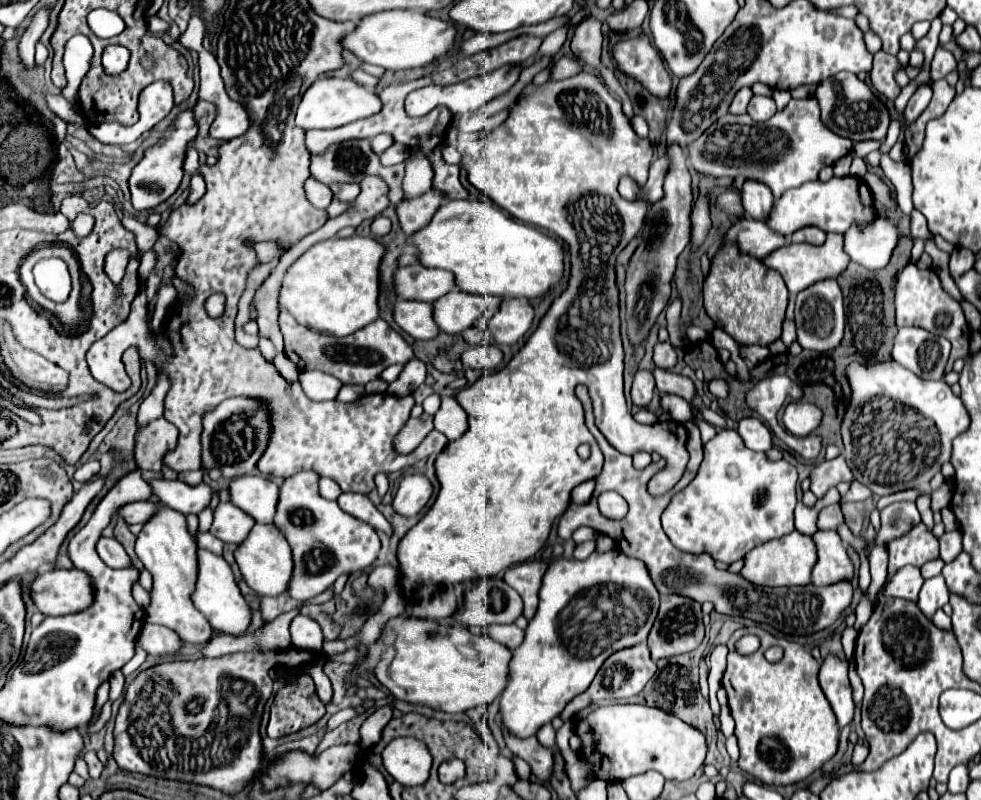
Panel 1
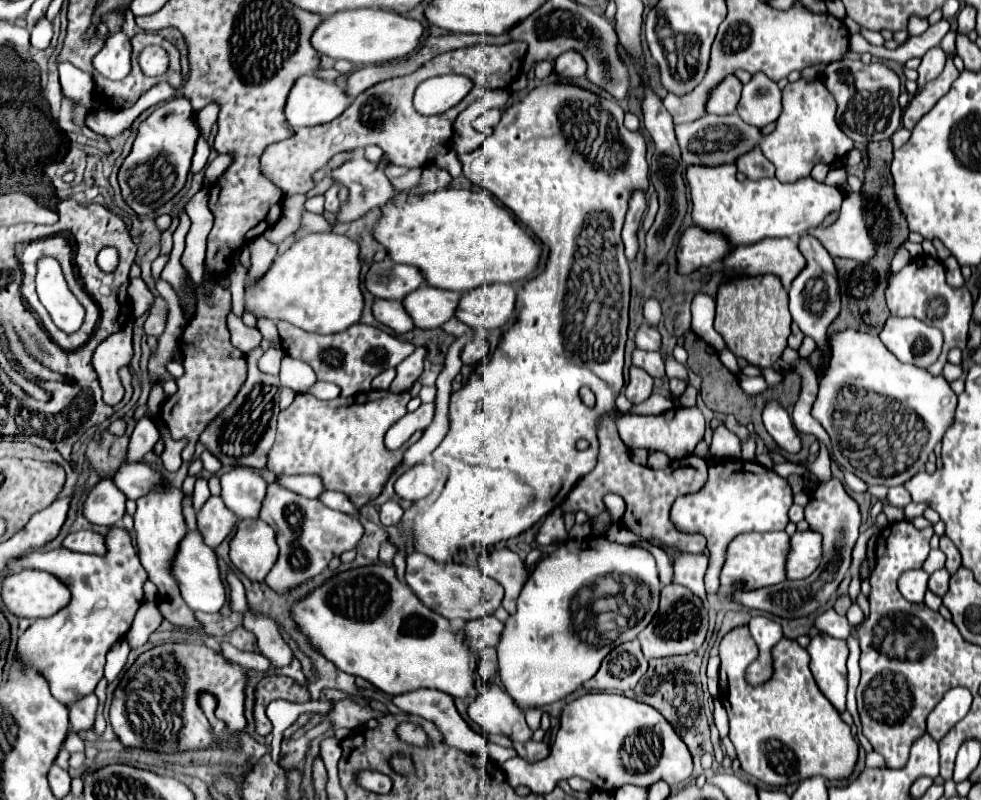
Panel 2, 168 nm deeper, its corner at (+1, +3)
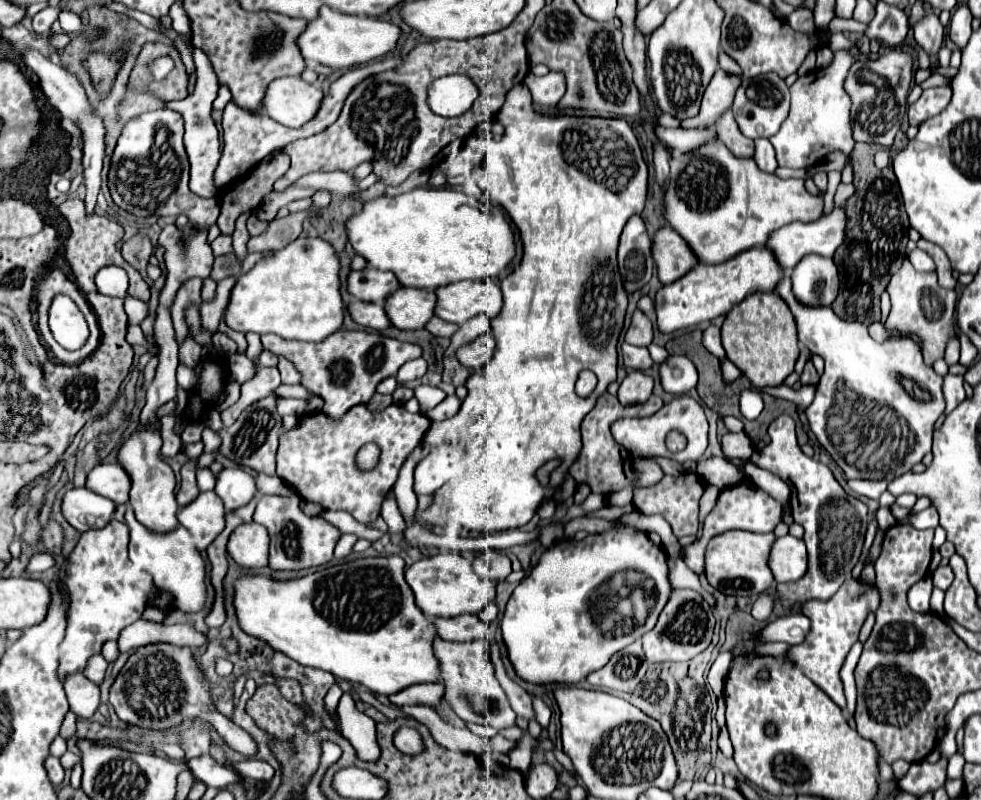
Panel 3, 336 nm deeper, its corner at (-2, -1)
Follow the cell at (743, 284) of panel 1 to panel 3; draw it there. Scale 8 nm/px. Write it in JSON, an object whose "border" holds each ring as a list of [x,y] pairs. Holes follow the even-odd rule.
{"border":[[[755,292],[743,302],[735,304],[721,326],[723,348],[727,358],[755,384],[779,386],[793,372],[799,356],[797,326],[787,302],[775,292]]]}

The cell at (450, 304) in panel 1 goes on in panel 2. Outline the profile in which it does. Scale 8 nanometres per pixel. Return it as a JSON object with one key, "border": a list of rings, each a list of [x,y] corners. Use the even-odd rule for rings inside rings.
{"border":[[[420,286],[402,300],[408,316],[414,318],[418,328],[440,328],[448,322],[458,308],[460,294],[450,290],[436,290],[434,286]]]}

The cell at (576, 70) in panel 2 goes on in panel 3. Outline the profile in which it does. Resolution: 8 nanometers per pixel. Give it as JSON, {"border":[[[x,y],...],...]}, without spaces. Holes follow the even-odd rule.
{"border":[[[549,72],[543,78],[537,78],[533,74],[529,74],[525,78],[525,84],[529,86],[531,94],[533,94],[533,102],[541,108],[553,108],[565,94],[567,86],[565,86],[565,78],[561,72]]]}

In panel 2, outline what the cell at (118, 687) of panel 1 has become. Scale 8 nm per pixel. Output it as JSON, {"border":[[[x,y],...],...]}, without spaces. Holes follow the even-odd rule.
{"border":[[[120,638],[120,640],[108,650],[108,654],[106,654],[106,670],[104,670],[104,676],[106,676],[108,682],[112,682],[112,680],[120,674],[120,670],[122,670],[124,664],[126,664],[128,652],[130,652],[130,646],[128,646],[128,642],[126,642],[124,638]]]}

